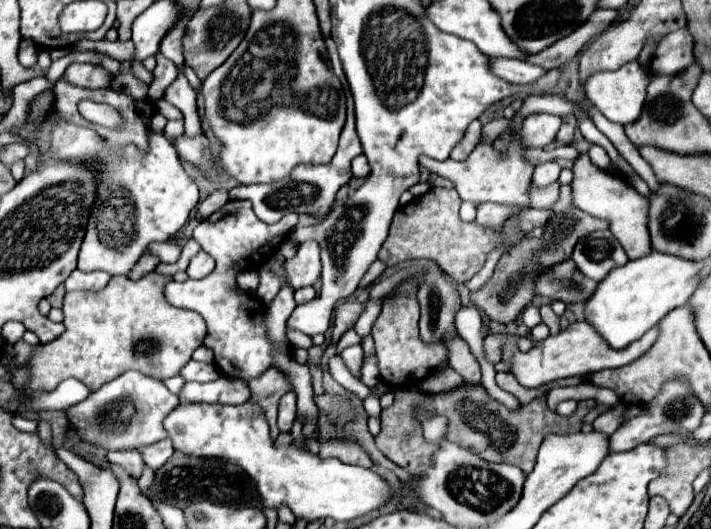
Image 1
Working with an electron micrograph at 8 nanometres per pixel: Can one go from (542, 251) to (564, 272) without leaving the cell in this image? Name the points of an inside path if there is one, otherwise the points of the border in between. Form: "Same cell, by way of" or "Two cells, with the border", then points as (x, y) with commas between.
Two cells, with the border (536, 295), (535, 285), (541, 273), (571, 258)

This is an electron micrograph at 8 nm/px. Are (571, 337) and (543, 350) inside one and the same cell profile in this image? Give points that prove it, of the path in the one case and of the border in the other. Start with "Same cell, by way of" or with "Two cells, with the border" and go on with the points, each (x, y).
Same cell, by way of (557, 344)

